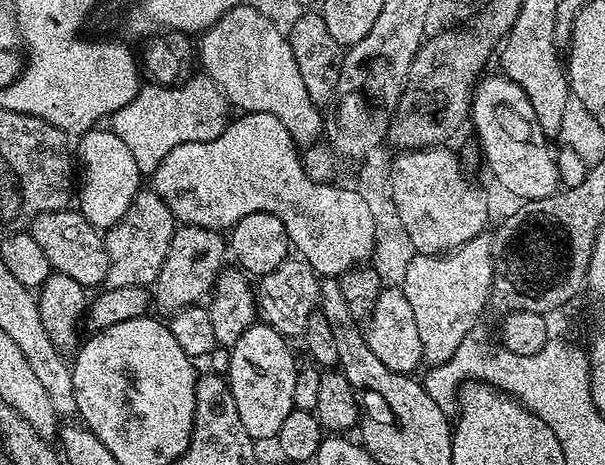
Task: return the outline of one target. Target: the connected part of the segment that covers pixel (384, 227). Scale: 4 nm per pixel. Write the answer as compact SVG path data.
M384 138L377 139L369 150L362 151L358 159L360 168L357 172L355 188L367 203L371 211L371 218L375 221L375 248L371 260L381 280L389 286L399 286L403 277L407 274L407 267L414 259L416 250L411 243L411 236L399 217L398 209L395 208L394 198L391 196L391 184L389 182L389 167L391 165L391 154L387 149Z

